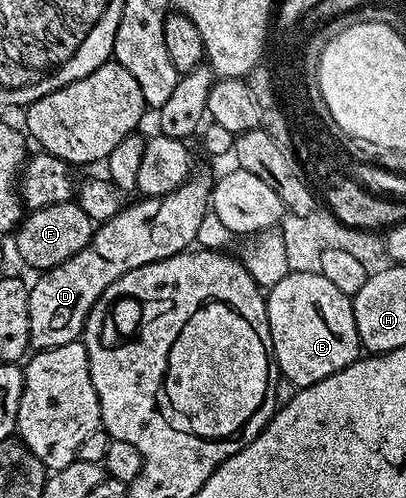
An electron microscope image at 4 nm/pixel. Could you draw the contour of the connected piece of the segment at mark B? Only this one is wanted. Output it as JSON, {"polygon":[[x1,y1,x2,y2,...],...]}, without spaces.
{"polygon":[[292,270,266,292,269,333,273,337,273,353,278,374,298,389,325,381,333,373,345,369,361,355,357,325,351,299,337,285,325,281,318,270]]}

